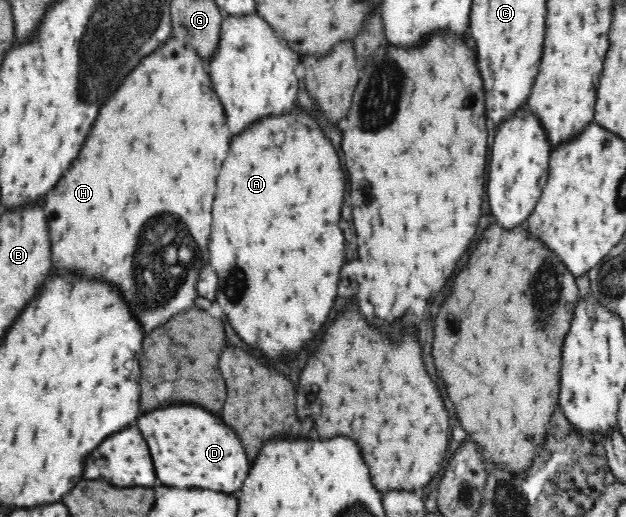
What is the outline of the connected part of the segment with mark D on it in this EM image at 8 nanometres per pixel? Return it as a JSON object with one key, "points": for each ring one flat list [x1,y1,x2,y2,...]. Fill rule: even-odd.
{"points":[[196,403,174,404,140,416,138,428,150,446,156,474,162,484,178,488,198,486,222,492,236,492,242,488,248,472,245,450,238,435,222,424,218,415]]}

